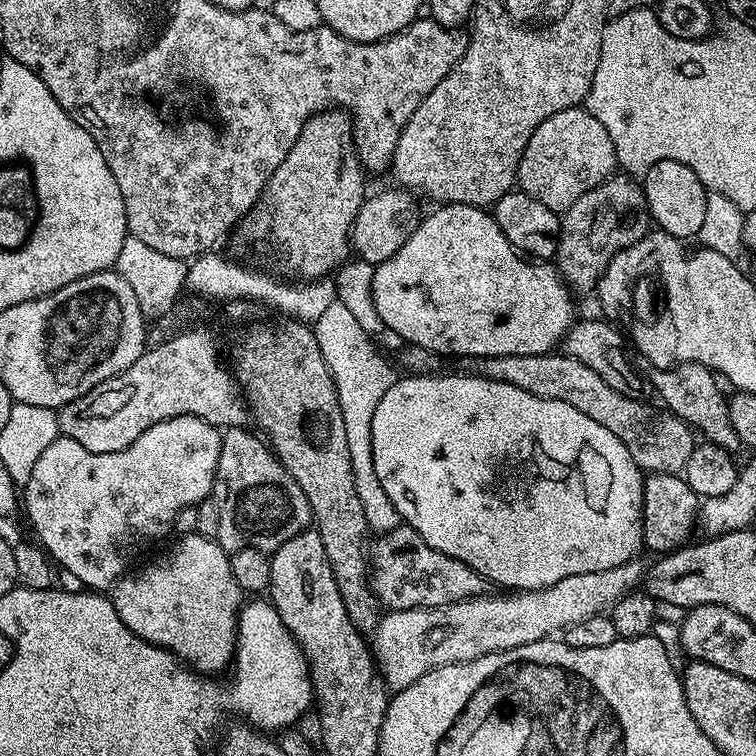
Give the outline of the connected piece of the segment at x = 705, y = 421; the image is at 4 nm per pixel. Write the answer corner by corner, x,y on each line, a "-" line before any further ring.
701,364
679,365
680,376
675,376
672,370
656,370
651,373
650,384
661,396
663,407
673,412
678,419
683,420
689,428
700,432
709,444
717,444
720,448
736,450
741,447
740,439
736,436
734,426
730,426
730,416
725,393
720,393
721,381
712,371
703,368

